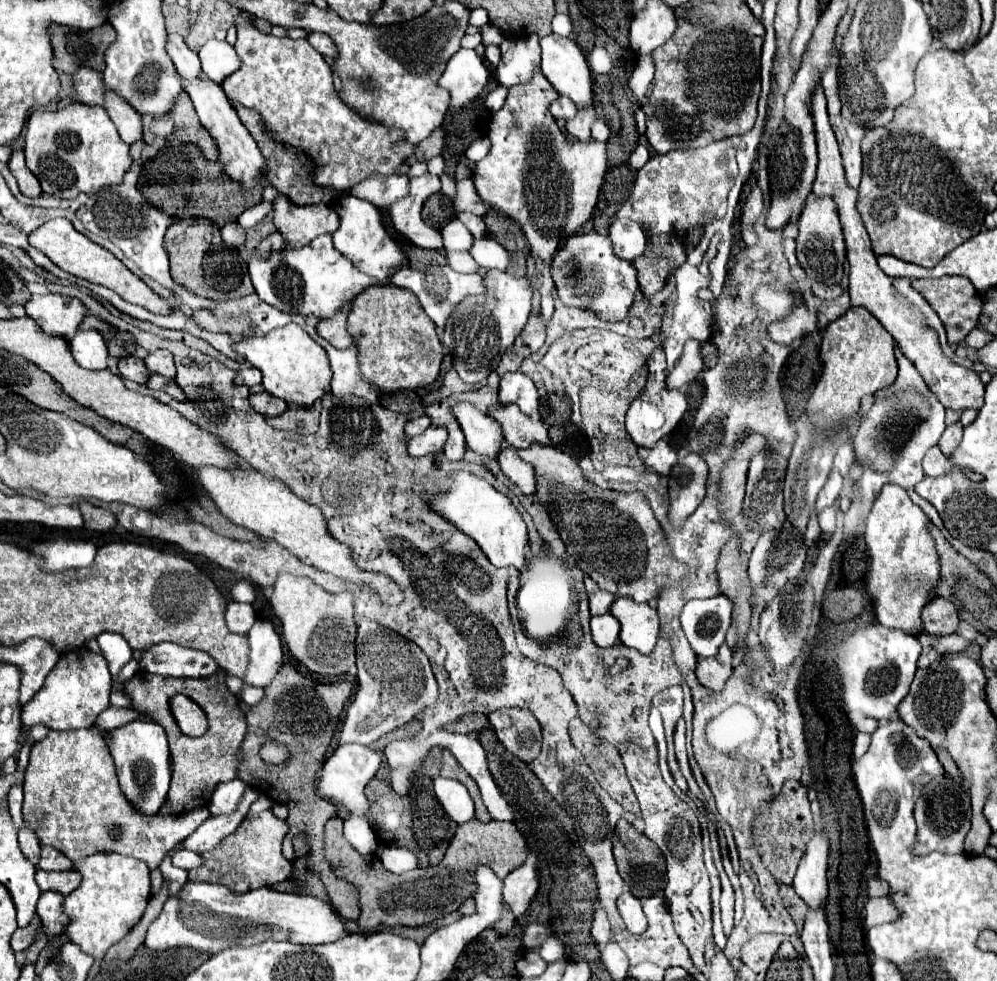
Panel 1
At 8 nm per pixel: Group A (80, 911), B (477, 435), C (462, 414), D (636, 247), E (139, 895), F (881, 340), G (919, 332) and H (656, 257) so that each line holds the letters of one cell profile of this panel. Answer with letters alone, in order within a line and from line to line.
A E
B C
D
F
G
H

